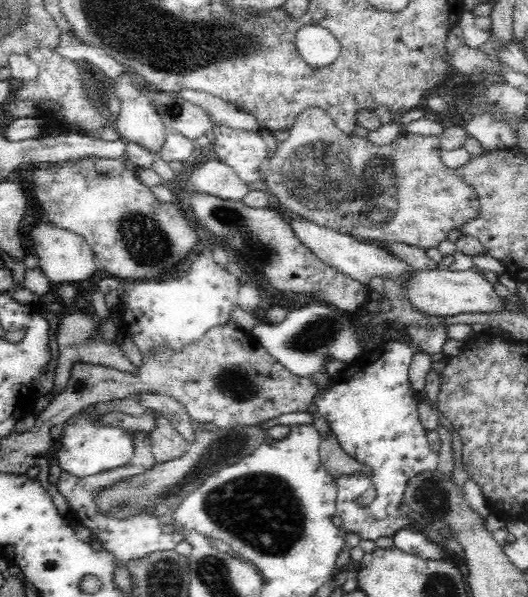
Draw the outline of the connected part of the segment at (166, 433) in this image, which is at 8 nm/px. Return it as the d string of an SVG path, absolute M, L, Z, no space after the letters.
M160 413L152 414L155 418L155 429L150 432L151 453L157 463L166 463L187 453L190 443L182 438L168 418Z

